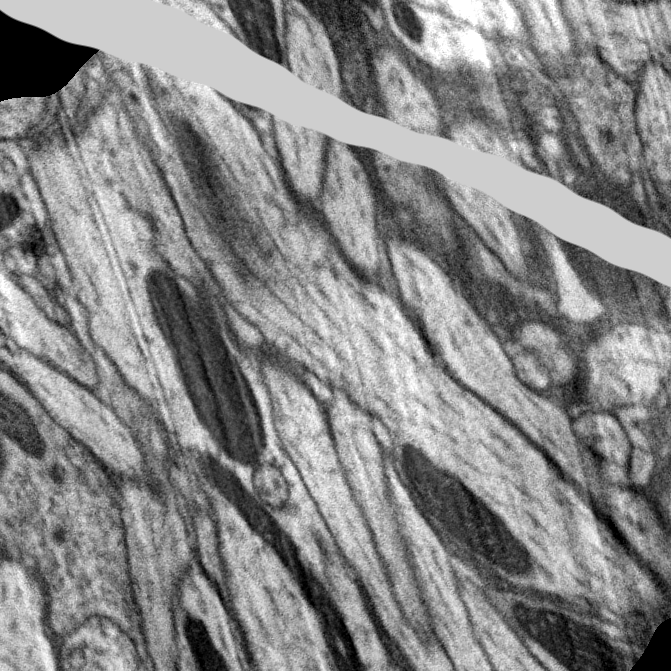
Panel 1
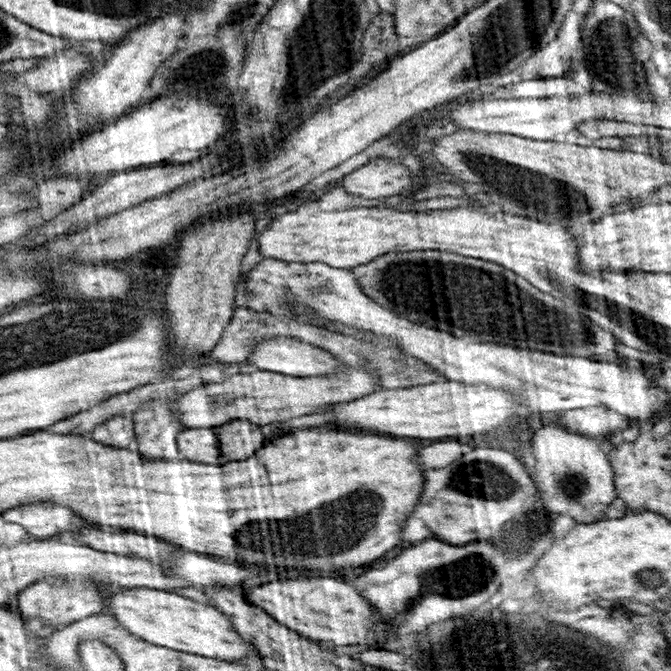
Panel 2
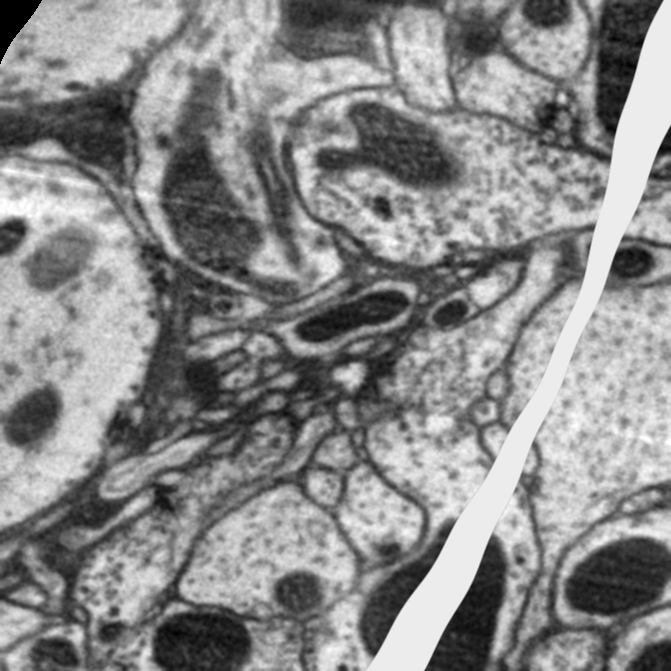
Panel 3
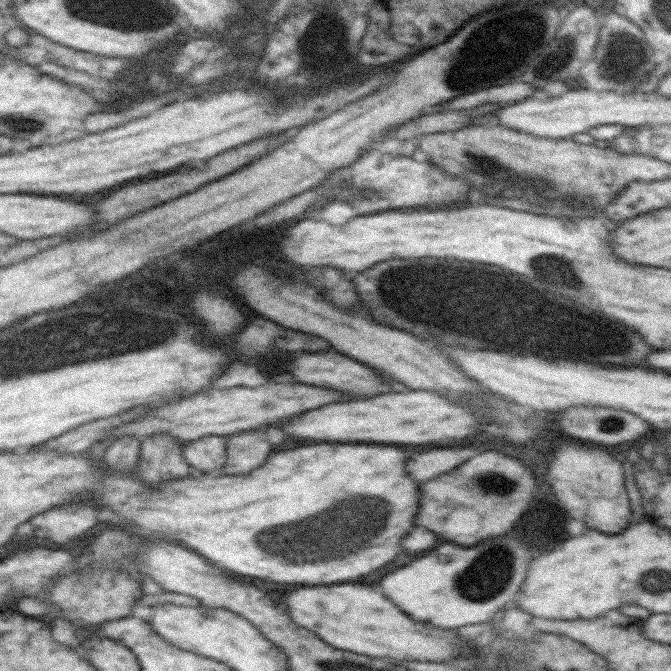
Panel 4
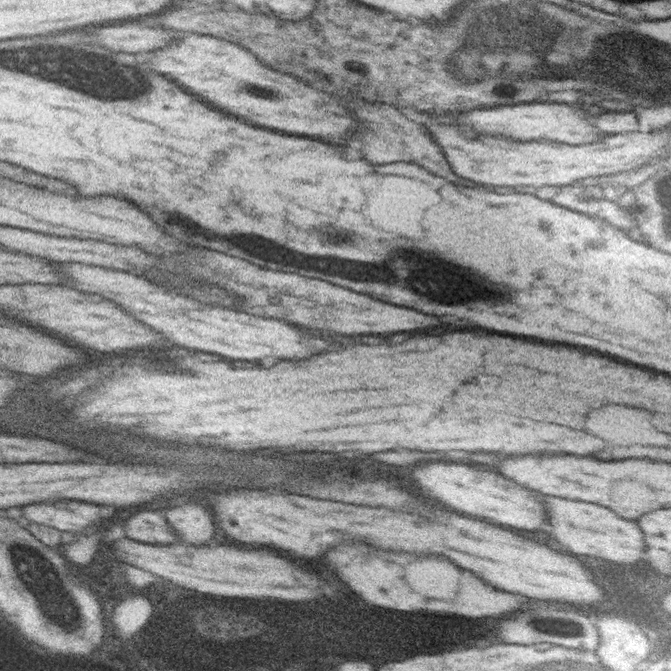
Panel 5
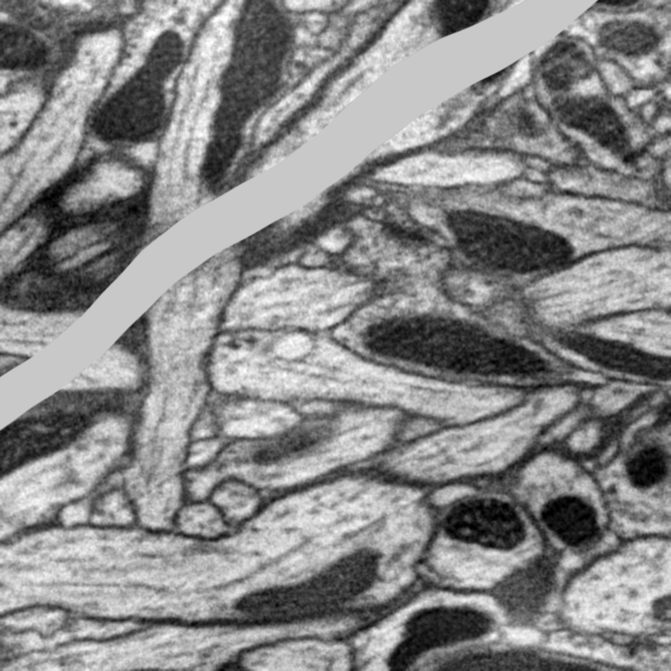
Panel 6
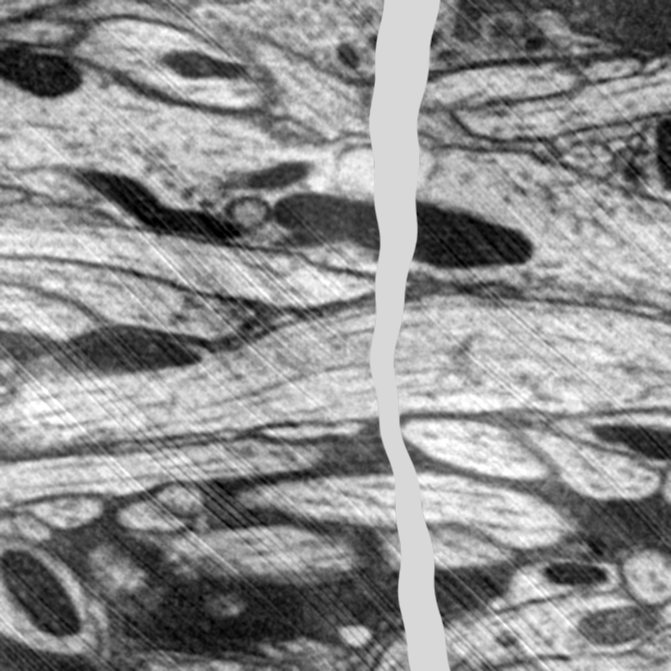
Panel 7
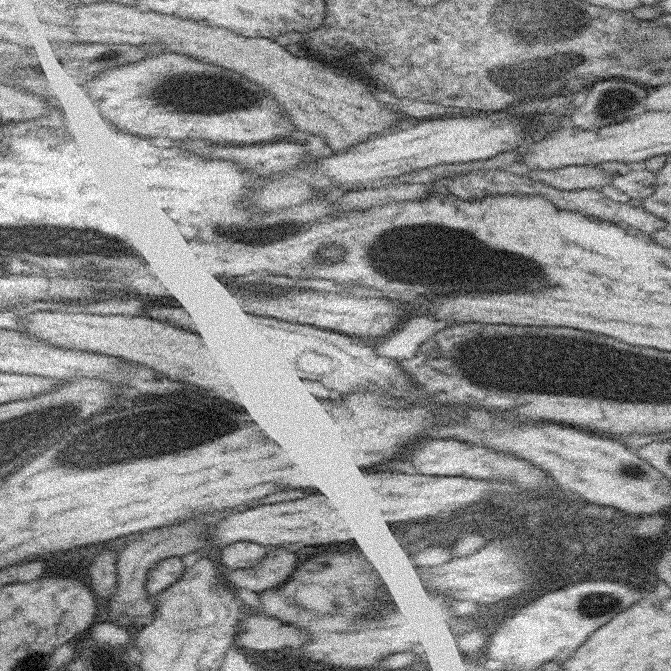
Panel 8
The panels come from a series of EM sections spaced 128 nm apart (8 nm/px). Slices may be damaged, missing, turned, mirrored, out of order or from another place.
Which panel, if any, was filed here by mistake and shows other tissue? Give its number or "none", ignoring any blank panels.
3

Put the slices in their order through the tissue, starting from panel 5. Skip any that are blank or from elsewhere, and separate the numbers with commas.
5, 7, 1, 8, 4, 2, 6

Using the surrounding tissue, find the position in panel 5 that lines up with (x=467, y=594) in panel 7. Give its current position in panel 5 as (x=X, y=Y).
(x=436, y=633)

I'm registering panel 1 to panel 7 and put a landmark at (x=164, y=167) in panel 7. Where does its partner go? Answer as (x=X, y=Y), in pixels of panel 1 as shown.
(x=285, y=585)

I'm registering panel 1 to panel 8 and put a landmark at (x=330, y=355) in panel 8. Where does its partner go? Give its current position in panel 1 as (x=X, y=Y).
(x=350, y=433)

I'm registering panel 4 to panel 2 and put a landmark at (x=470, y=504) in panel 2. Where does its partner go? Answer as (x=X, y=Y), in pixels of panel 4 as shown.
(x=485, y=508)

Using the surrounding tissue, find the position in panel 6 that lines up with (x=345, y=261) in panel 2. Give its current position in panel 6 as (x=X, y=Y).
(x=318, y=322)

